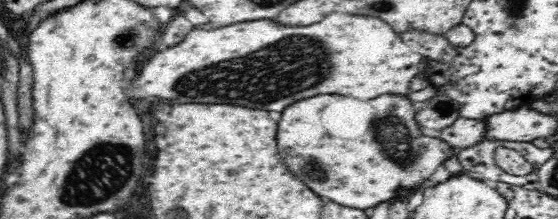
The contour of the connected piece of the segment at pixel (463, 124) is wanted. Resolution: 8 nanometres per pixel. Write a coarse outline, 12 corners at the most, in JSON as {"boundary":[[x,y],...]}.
{"boundary":[[459,117],[436,136],[460,151],[483,142],[487,120]]}

